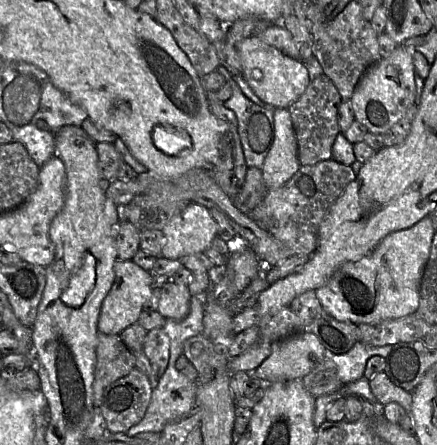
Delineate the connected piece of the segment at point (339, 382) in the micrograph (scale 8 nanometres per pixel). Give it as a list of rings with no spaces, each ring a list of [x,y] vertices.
[[[357,342],[348,352],[334,355],[326,350],[326,359],[331,360],[337,367],[333,380],[327,380],[323,386],[314,386],[309,392],[315,398],[340,391],[344,386],[364,377],[367,361],[374,355],[386,357],[392,351],[392,346],[373,347]]]

